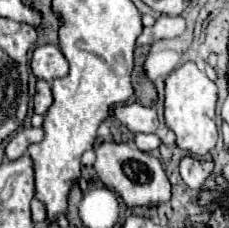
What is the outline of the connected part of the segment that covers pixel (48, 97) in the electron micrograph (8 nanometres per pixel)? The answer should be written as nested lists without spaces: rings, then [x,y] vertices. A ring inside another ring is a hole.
[[[38,80],[36,84],[36,94],[34,94],[34,112],[36,114],[46,114],[46,110],[52,106],[52,92],[50,84],[46,80]]]

